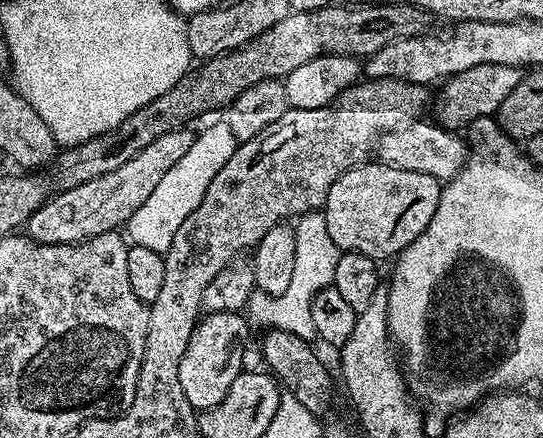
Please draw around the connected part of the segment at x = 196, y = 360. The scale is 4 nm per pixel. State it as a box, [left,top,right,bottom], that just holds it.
[180,312,246,411]

